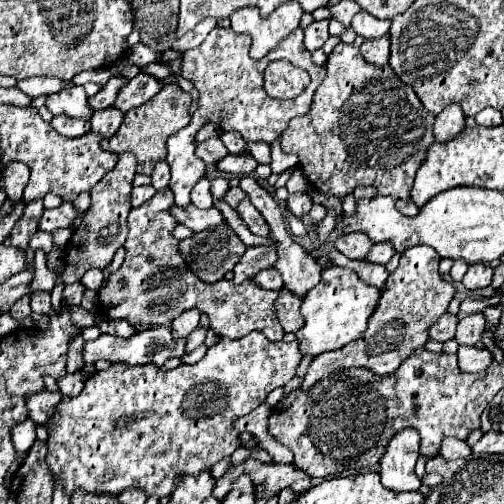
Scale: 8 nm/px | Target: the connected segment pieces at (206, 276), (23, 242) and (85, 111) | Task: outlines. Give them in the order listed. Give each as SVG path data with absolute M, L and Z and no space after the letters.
M230 225L214 231L202 231L200 235L180 241L180 255L188 259L194 275L206 283L224 279L224 275L240 261L244 251L246 245Z
M20 217L12 229L12 245L20 249L28 249L28 239L38 231L38 221L36 219L24 219Z
M66 87L58 93L52 93L46 97L46 107L52 115L68 115L68 117L80 117L90 119L90 107L88 97L84 93L84 87Z

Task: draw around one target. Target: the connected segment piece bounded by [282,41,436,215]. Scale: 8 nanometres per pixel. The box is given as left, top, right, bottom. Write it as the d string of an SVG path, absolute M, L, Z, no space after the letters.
M338 43L326 63L326 79L314 93L310 111L290 121L282 133L282 149L286 153L296 153L300 157L298 167L308 177L308 183L324 195L344 197L360 185L374 185L378 193L396 199L396 207L404 215L416 215L418 207L410 199L410 187L414 185L414 175L422 165L428 147L434 143L434 115L422 107L414 89L388 67L374 67L362 59L360 49L354 43Z

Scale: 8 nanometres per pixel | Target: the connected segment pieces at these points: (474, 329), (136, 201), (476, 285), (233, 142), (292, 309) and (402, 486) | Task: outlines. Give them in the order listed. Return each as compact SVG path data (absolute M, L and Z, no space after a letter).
M476 313L466 319L460 319L458 331L456 331L456 341L460 345L476 345L482 339L484 331L484 315Z
M144 185L144 187L134 187L132 189L132 207L140 207L142 203L146 203L148 199L152 199L156 193L156 189L152 185Z
M476 263L476 265L470 265L468 273L464 275L462 279L464 287L466 289L482 289L482 287L488 287L492 283L492 267L490 265L484 265L484 263Z
M226 131L220 135L222 143L226 145L226 149L234 155L242 155L242 153L248 153L248 147L246 147L246 141L236 133L236 131Z
M286 287L280 289L280 297L278 297L274 307L276 307L276 315L278 315L286 333L296 333L298 329L302 329L300 305L302 305L300 297L292 295Z
M412 427L398 431L380 459L382 485L390 491L418 491L422 485L414 473L418 457L418 431Z

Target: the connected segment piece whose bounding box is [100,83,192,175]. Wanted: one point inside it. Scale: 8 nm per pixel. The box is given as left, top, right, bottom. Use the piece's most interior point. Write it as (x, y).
(144, 131)

